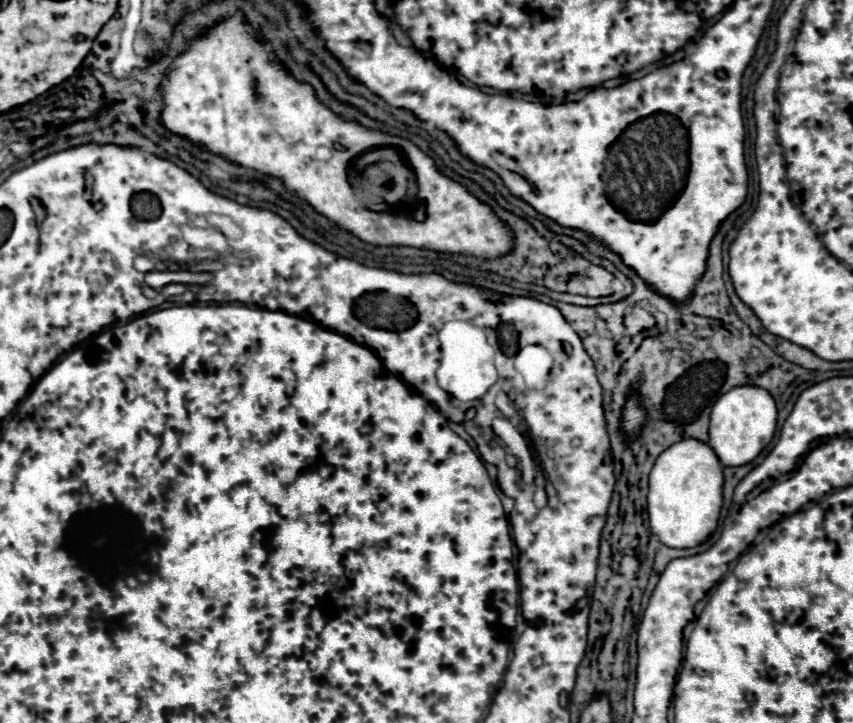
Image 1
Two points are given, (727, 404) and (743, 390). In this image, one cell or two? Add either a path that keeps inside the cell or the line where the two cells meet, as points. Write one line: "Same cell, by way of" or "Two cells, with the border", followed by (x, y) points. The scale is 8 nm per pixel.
Same cell, by way of (734, 395)

